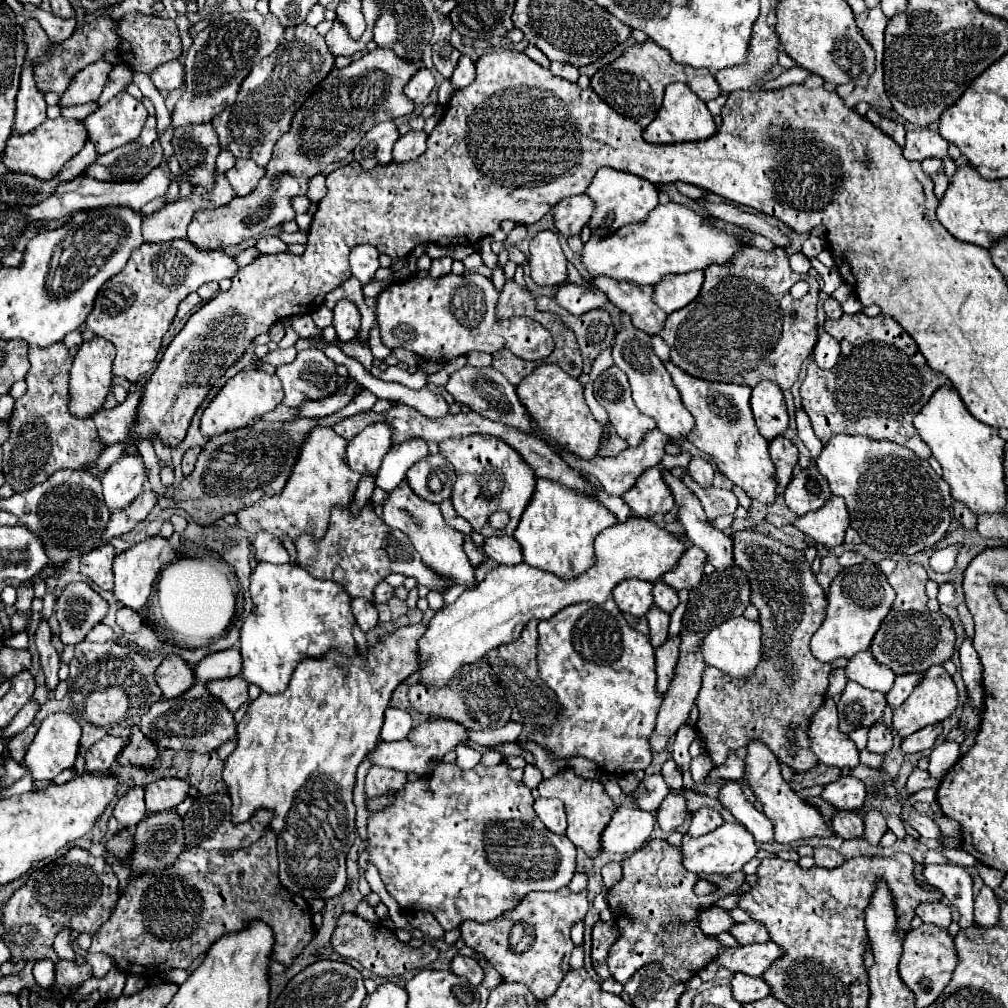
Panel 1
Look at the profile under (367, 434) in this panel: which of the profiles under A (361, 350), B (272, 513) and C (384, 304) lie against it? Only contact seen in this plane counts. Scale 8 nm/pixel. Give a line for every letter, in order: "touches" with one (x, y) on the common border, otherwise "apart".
A: apart
B: touches (348, 463)
C: apart

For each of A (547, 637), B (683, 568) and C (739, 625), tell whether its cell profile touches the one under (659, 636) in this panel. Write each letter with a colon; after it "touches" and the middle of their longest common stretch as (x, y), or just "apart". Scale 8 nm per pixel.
A: touches (650, 642)
B: apart
C: apart

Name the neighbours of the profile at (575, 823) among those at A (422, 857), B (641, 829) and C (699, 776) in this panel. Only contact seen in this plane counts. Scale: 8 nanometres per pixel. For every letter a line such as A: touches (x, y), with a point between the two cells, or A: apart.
A: touches (570, 840)
B: touches (612, 815)
C: apart

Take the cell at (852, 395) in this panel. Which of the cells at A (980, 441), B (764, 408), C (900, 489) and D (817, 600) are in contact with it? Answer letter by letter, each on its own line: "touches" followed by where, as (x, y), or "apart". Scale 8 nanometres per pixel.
A: touches (918, 412)
B: apart
C: touches (879, 439)
D: apart

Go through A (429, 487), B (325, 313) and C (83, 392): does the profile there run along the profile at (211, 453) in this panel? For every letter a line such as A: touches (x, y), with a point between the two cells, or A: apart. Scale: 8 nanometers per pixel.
A: apart
B: apart
C: apart

